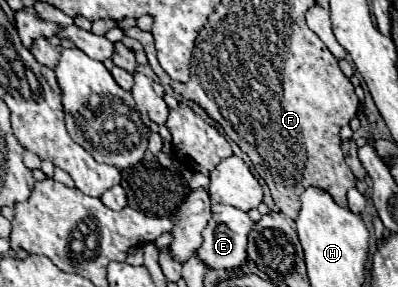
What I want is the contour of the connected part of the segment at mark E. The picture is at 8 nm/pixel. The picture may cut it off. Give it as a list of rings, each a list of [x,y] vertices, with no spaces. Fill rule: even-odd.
[[[213,205],[211,219],[203,231],[199,259],[215,269],[239,267],[247,253],[247,235],[253,227],[249,215],[233,205]]]

